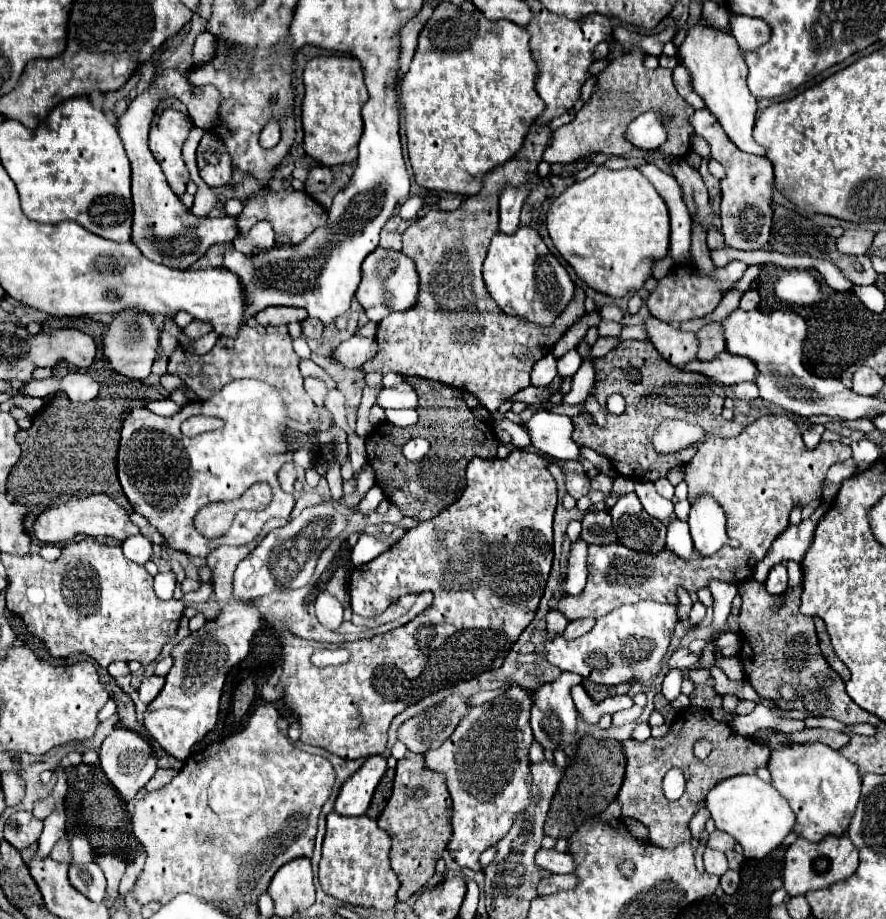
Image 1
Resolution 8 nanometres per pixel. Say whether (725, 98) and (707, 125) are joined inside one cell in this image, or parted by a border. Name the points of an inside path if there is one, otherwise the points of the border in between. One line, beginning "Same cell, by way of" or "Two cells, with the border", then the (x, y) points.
Two cells, with the border (705, 109), (710, 110), (716, 116), (728, 138), (740, 150), (765, 157)

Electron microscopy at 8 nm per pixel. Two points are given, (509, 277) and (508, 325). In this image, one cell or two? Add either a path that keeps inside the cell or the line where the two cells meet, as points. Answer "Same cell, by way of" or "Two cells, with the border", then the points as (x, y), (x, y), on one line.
Two cells, with the border (490, 243), (485, 262), (483, 263), (483, 279), (488, 287), (490, 296), (503, 310), (503, 313), (523, 318), (538, 326), (548, 327)

